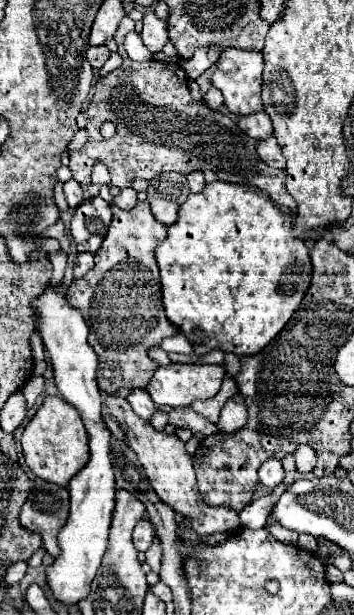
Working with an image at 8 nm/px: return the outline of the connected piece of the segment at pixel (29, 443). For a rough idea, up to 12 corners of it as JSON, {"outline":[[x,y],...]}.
{"outline":[[48,395],[22,433],[30,471],[66,487],[86,465],[88,433]]}

